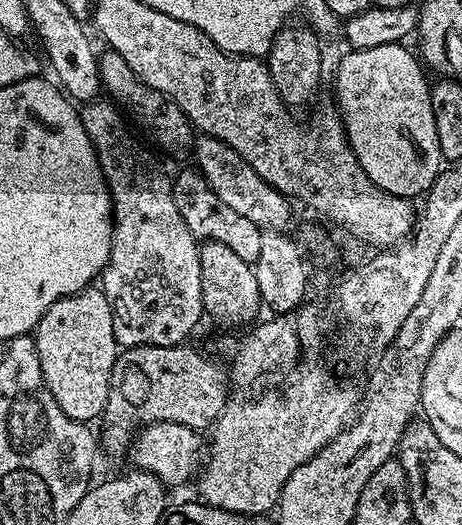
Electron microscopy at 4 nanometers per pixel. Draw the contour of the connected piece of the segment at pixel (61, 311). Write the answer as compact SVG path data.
M90 286L71 294L49 307L38 322L35 339L39 350L39 366L51 390L51 398L59 402L59 410L67 418L93 422L107 406L111 386L111 370L117 361L119 345L113 333L113 315L105 293Z

